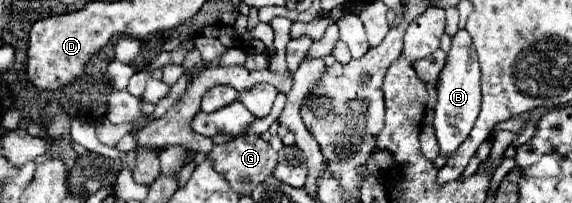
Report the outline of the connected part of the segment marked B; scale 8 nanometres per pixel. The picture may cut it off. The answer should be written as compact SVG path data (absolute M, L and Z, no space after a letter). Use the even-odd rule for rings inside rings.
M460 30L452 36L452 48L446 54L446 64L438 76L436 92L438 92L438 104L434 110L433 122L435 135L440 144L440 154L452 156L470 134L480 112L480 66L478 56L474 52L474 44L466 30ZM442 136L458 136L458 140Z

